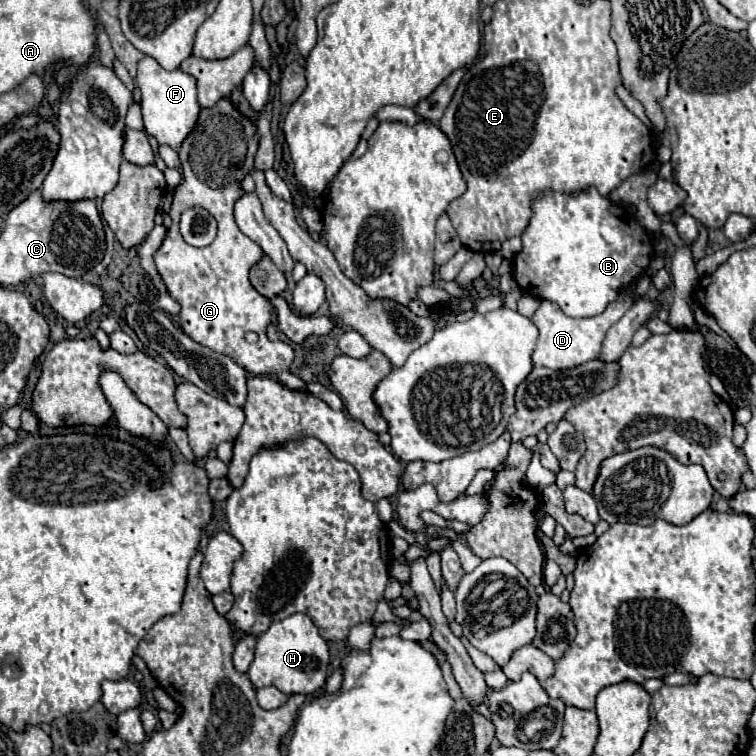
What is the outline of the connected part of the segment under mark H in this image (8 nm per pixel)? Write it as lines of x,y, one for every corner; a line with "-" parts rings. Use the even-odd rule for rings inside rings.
294,613
282,621
274,621
266,633
258,637
252,661
247,674
256,689
274,685
286,695
308,693
314,695
326,683
328,675
328,643
320,637
316,625
304,613

